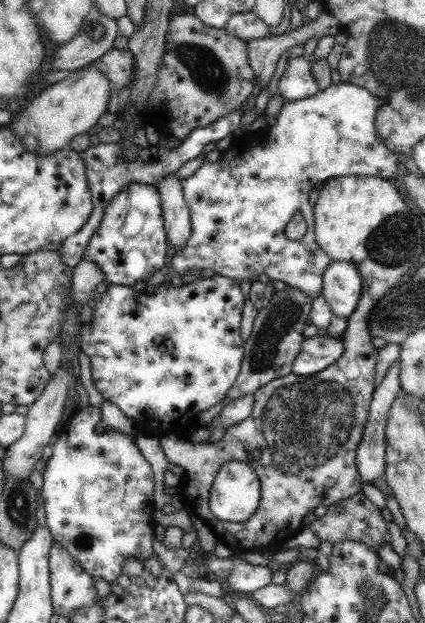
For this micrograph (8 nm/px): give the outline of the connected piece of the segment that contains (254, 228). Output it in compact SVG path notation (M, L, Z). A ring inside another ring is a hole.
M331 83L313 96L283 100L272 126L235 137L232 144L220 152L217 161L200 164L191 176L181 181L192 230L183 250L170 258L172 275L187 275L201 269L205 274L218 274L234 281L247 278L251 284L259 274L265 274L270 280L281 280L289 287L298 288L313 300L323 289L324 270L332 260L313 240L314 210L307 202L307 198L311 198L311 188L317 182L340 176L363 175L386 179L397 174L399 159L375 135L378 105L375 96L359 85ZM295 212L299 212L306 222L306 233L296 241L287 240L283 228Z

